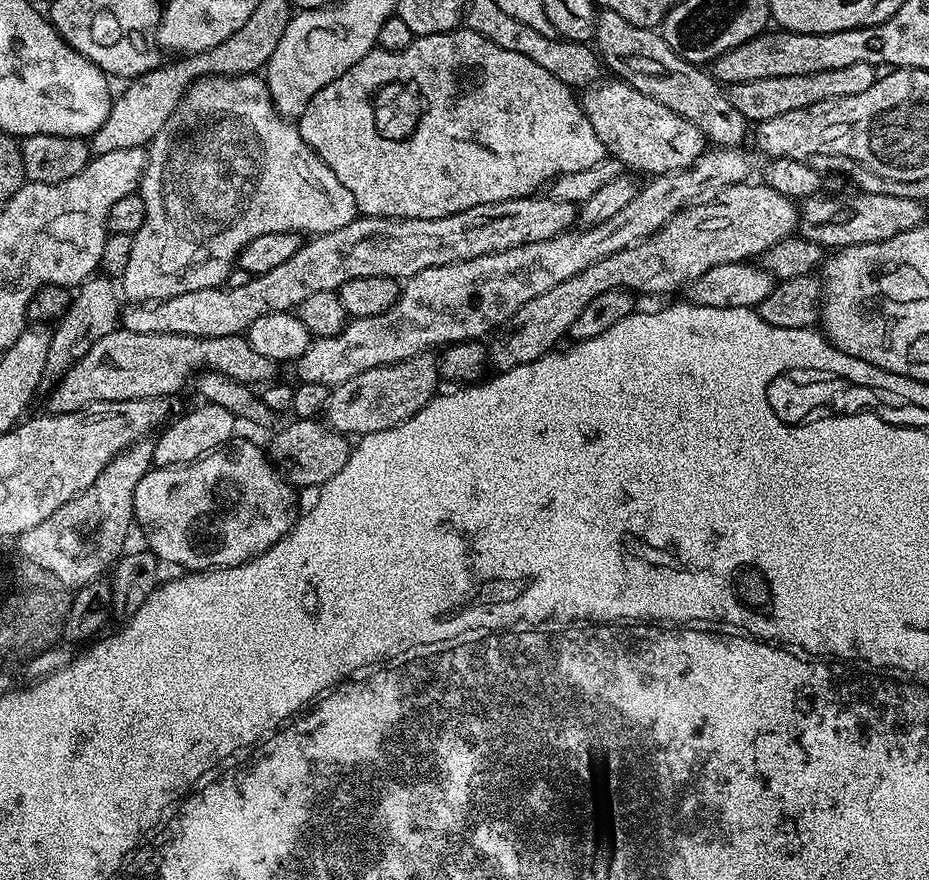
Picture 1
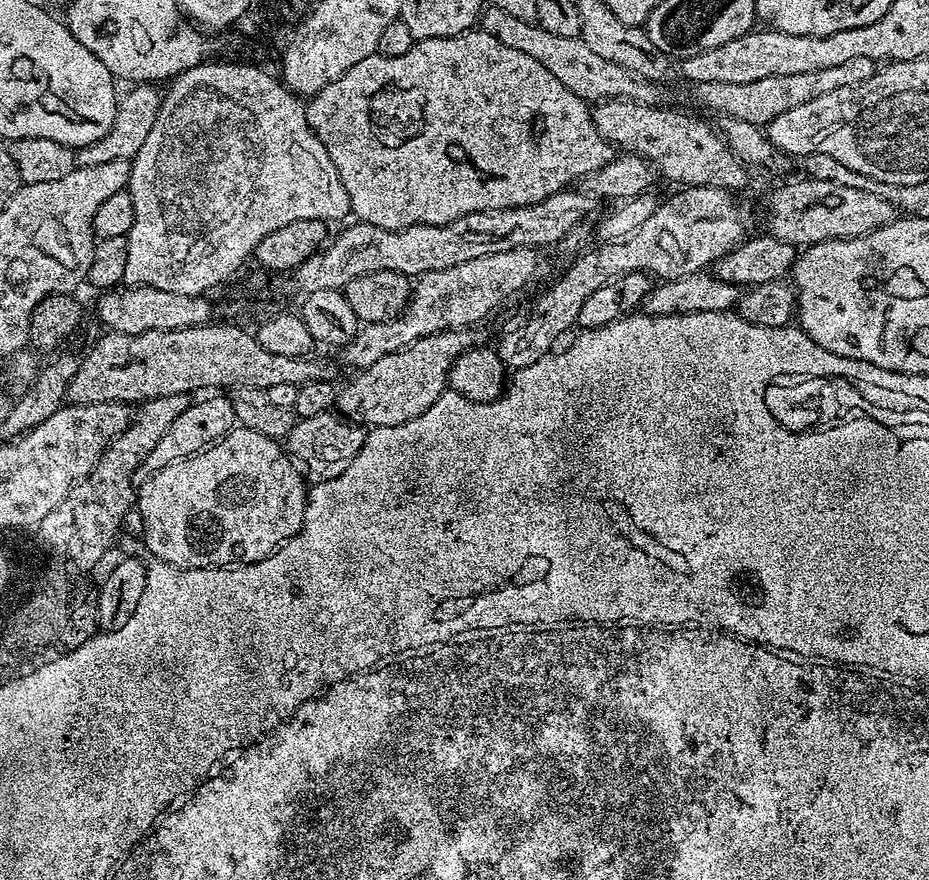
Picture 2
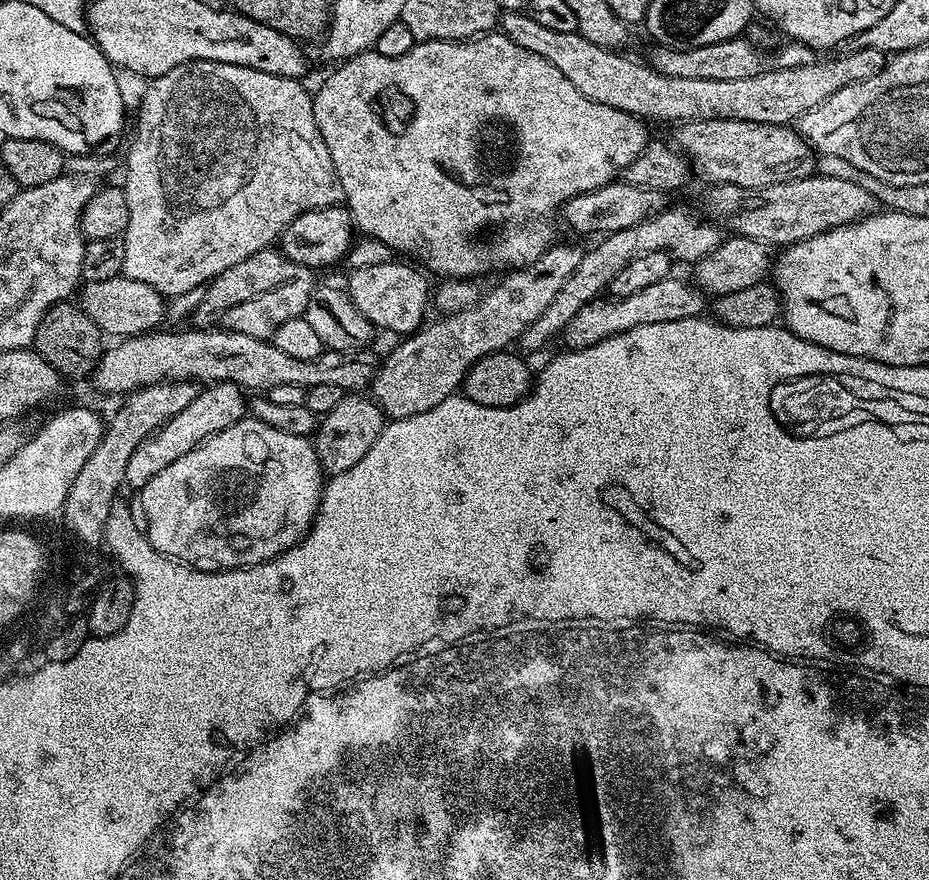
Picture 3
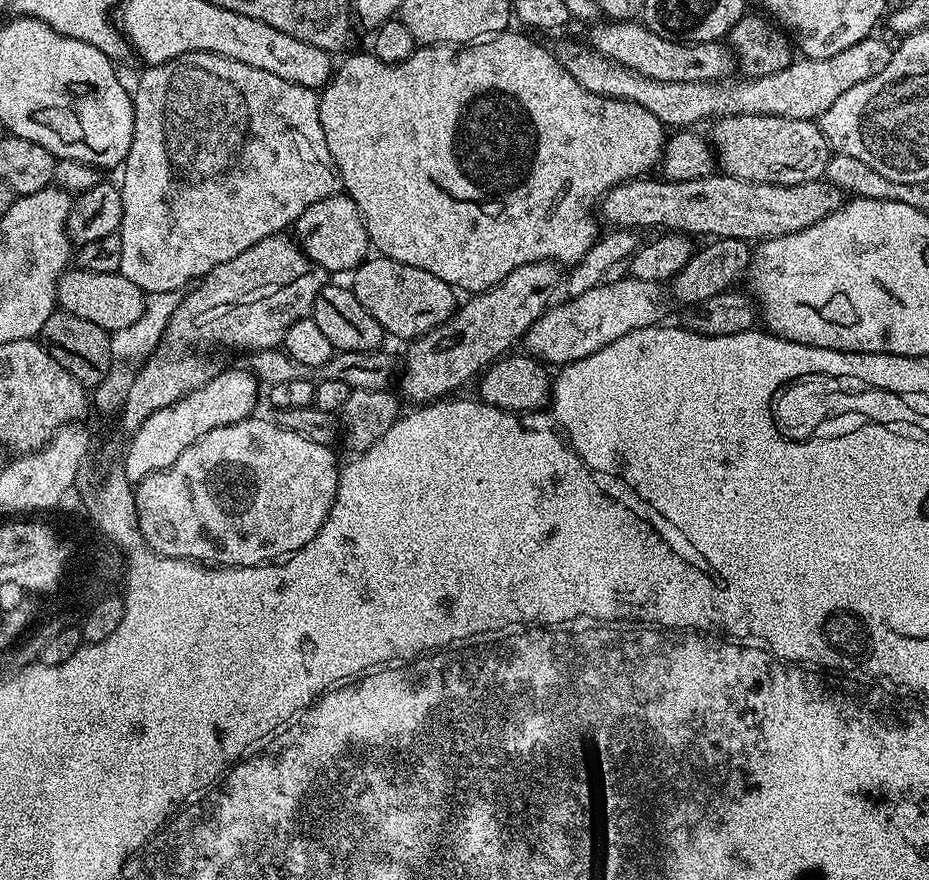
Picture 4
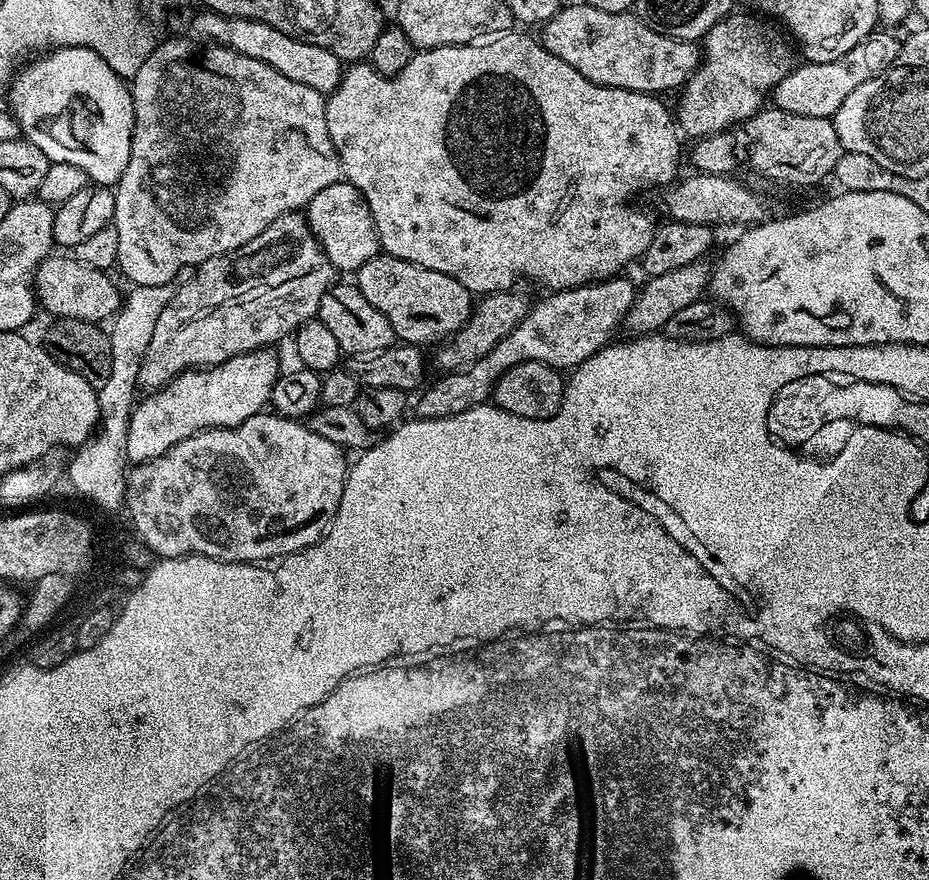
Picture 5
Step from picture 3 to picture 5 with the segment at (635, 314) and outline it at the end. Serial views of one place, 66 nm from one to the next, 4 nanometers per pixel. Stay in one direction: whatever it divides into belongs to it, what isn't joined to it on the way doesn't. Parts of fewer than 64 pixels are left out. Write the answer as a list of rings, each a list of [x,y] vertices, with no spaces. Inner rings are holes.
[[[617,274],[599,282],[579,284],[577,288],[556,290],[545,300],[537,304],[535,301],[514,330],[506,334],[488,354],[468,367],[441,375],[441,380],[433,384],[431,381],[419,393],[420,401],[417,404],[415,401],[415,419],[446,418],[462,414],[462,410],[477,408],[491,397],[498,378],[522,362],[542,362],[557,370],[575,369],[615,337],[612,335],[616,328],[618,332],[623,325],[637,293],[637,285],[632,285],[624,274]]]

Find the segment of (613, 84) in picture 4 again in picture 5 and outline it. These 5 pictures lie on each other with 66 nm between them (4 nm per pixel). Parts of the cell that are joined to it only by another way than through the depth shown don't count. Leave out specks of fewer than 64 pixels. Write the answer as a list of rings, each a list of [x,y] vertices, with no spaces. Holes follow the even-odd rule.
[[[872,31],[869,36],[862,38],[862,42],[854,42],[854,46],[850,46],[850,50],[842,54],[842,58],[834,58],[834,62],[804,62],[801,63],[801,68],[800,65],[793,67],[792,72],[786,74],[786,78],[782,78],[782,82],[778,82],[778,86],[772,89],[771,103],[790,114],[802,114],[810,118],[835,116],[838,106],[842,106],[846,97],[858,90],[862,82],[870,82],[870,78],[885,72],[900,57],[901,41],[895,40],[888,32],[891,31]]]

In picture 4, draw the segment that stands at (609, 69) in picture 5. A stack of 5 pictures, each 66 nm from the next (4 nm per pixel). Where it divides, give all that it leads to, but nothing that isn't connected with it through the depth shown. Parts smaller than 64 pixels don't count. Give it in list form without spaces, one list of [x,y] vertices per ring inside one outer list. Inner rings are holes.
[[[622,20],[619,22],[600,22],[595,25],[592,36],[596,39],[594,43],[595,51],[607,56],[609,60],[616,61],[623,68],[634,70],[646,78],[654,78],[658,82],[706,82],[707,80],[723,81],[734,72],[734,57],[732,49],[727,43],[711,40],[710,42],[698,42],[697,44],[683,44],[677,40],[667,40],[654,30],[650,30],[643,22],[633,22],[631,20]]]

